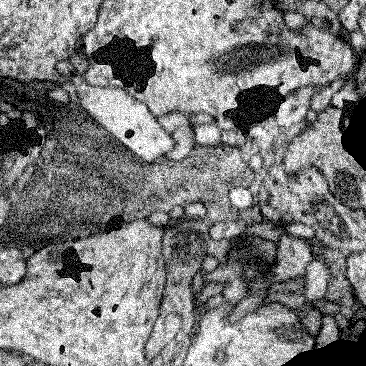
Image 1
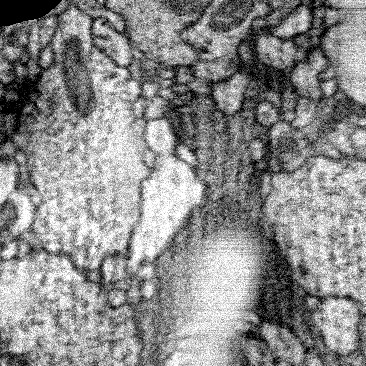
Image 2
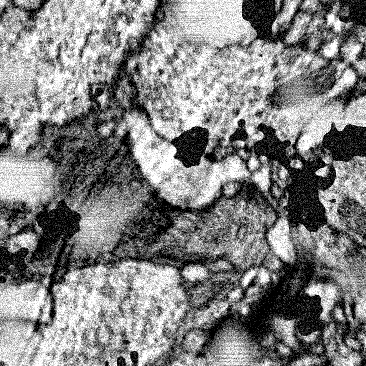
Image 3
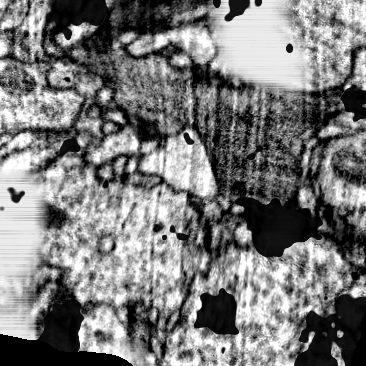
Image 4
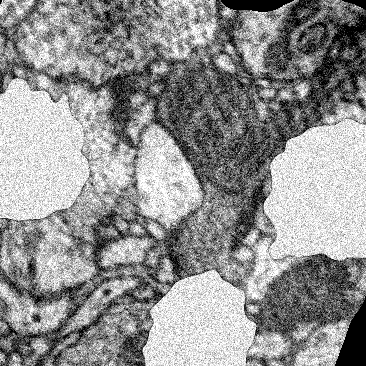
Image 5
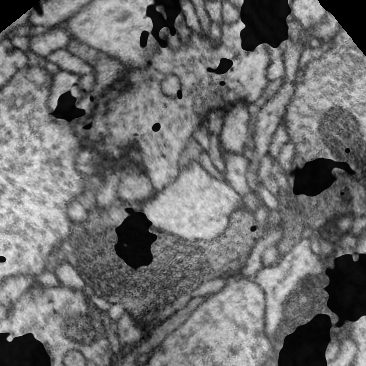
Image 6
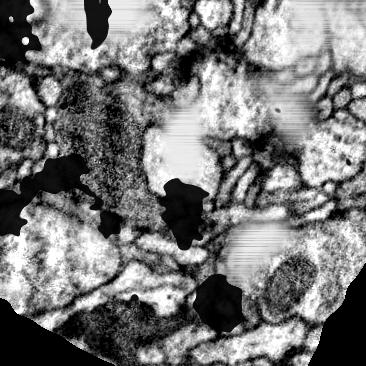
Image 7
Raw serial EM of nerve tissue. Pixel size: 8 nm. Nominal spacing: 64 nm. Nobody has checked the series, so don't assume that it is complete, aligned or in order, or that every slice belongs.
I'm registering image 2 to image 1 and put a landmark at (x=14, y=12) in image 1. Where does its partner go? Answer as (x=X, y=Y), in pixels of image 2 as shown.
(x=60, y=361)

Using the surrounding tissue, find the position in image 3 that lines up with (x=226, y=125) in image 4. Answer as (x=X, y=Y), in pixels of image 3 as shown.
(x=137, y=223)

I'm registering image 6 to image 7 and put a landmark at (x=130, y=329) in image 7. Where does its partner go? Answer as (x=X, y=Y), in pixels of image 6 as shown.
(x=315, y=306)

